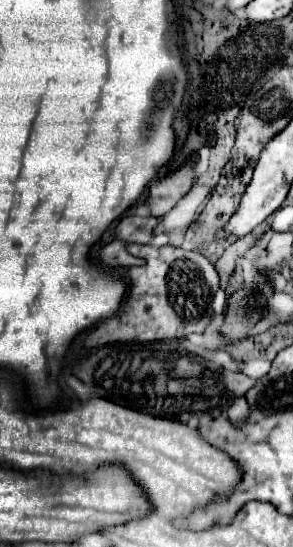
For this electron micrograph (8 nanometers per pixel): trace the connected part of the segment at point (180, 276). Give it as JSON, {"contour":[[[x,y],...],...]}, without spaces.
{"contour":[[[129,244],[127,250],[133,256],[145,258],[145,266],[133,266],[127,270],[129,294],[117,316],[99,322],[87,336],[85,346],[105,346],[111,342],[155,342],[155,340],[177,340],[187,338],[191,332],[203,332],[211,322],[211,300],[219,290],[219,276],[215,266],[199,252],[187,252],[175,246],[141,246]]]}

